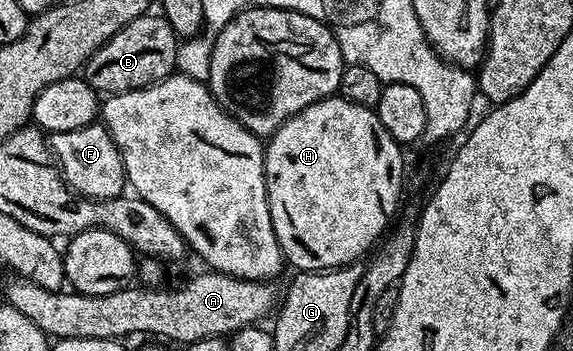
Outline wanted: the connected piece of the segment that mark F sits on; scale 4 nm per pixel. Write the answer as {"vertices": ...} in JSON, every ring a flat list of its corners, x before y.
{"vertices":[[103,124,83,126,70,132,51,135,50,145,54,161,64,176,68,189,81,198,118,198,125,193,124,161]]}

